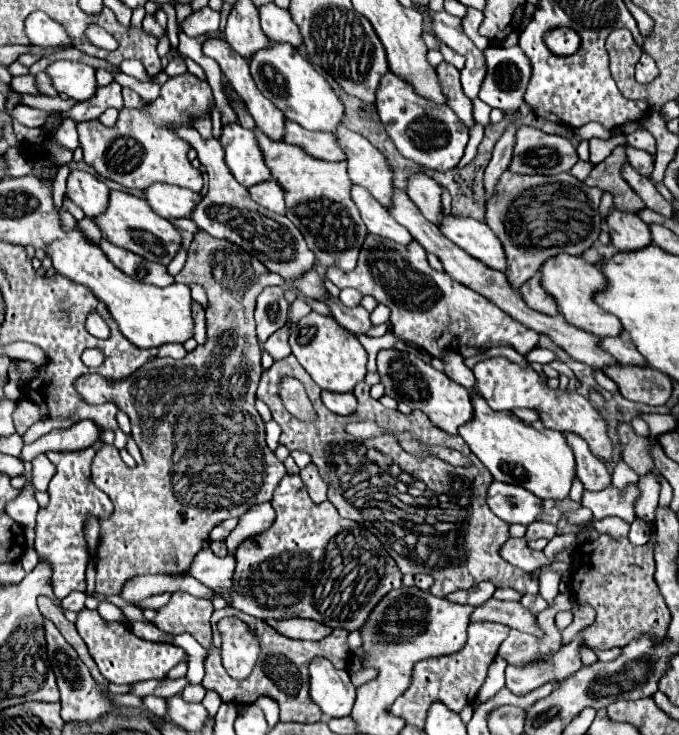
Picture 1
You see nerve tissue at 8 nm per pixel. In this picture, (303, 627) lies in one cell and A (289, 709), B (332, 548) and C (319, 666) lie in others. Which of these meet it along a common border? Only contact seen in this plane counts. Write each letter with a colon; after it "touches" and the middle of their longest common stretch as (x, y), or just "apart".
A: touches (295, 639)
B: touches (301, 618)
C: apart

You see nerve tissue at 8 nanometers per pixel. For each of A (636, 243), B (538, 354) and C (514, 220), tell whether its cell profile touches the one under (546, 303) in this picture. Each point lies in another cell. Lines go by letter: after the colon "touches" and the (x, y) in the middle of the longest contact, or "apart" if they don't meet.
A: apart
B: apart
C: touches (528, 279)

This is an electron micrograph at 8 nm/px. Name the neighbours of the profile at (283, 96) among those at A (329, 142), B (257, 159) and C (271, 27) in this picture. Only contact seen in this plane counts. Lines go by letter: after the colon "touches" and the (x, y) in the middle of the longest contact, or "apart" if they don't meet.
A: touches (309, 129)
B: apart
C: touches (284, 43)

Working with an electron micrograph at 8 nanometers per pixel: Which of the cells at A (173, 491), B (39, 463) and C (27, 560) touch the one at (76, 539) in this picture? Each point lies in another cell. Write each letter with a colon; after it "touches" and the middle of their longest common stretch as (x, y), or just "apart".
A: touches (98, 487)
B: touches (54, 473)
C: touches (36, 551)

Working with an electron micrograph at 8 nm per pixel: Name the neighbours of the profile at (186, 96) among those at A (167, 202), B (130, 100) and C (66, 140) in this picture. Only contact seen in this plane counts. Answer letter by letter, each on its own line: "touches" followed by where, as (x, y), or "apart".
A: touches (172, 184)
B: touches (137, 108)
C: touches (78, 135)

